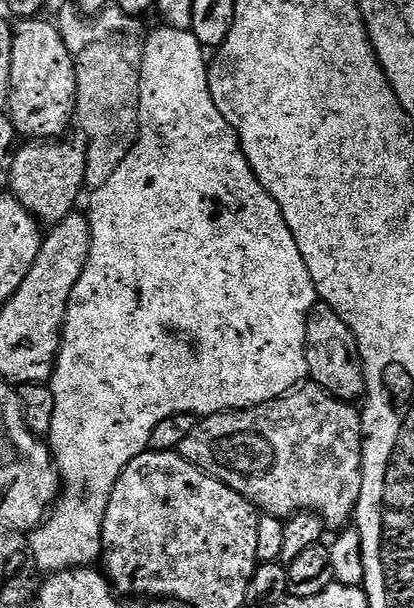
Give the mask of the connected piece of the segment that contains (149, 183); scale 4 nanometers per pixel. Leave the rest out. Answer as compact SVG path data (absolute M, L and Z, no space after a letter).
M167 26L157 27L145 40L142 40L142 51L140 54L140 129L136 135L136 141L130 150L130 154L126 154L122 166L118 166L118 170L114 170L114 175L101 188L95 189L91 193L92 201L89 202L88 208L86 207L86 215L90 222L90 234L92 235L90 258L86 262L86 270L82 270L82 278L78 278L78 286L74 286L74 290L70 294L70 302L68 303L66 318L64 319L64 331L60 334L60 352L56 356L56 368L52 371L50 387L54 394L54 423L50 426L46 443L52 449L52 461L56 463L56 468L60 471L62 491L57 496L55 505L44 523L39 528L32 529L28 536L28 550L31 563L39 571L41 568L44 574L65 572L67 568L86 568L95 565L101 559L102 522L106 514L108 496L114 490L114 486L120 477L120 472L126 470L126 466L130 466L130 462L134 462L134 458L138 458L143 452L149 451L151 434L154 433L154 428L159 423L165 422L166 419L174 415L190 415L203 418L213 416L219 412L236 412L240 408L253 408L259 404L270 402L279 396L286 395L287 392L292 391L293 388L305 383L309 379L308 363L306 362L306 322L308 321L310 310L318 303L318 297L314 282L310 278L310 270L306 270L306 262L302 262L302 250L298 250L298 242L294 242L294 234L290 234L290 226L286 226L286 218L282 218L282 210L278 206L278 202L274 202L274 198L270 198L270 194L262 186L262 182L258 182L258 178L254 174L246 154L240 149L240 139L236 137L236 131L232 129L230 122L226 122L226 118L222 118L218 106L214 106L214 98L210 94L210 82L208 81L209 61L206 59L206 56L204 60L204 55L206 55L204 45L198 42L198 38L194 38L194 34L190 30L174 29Z

